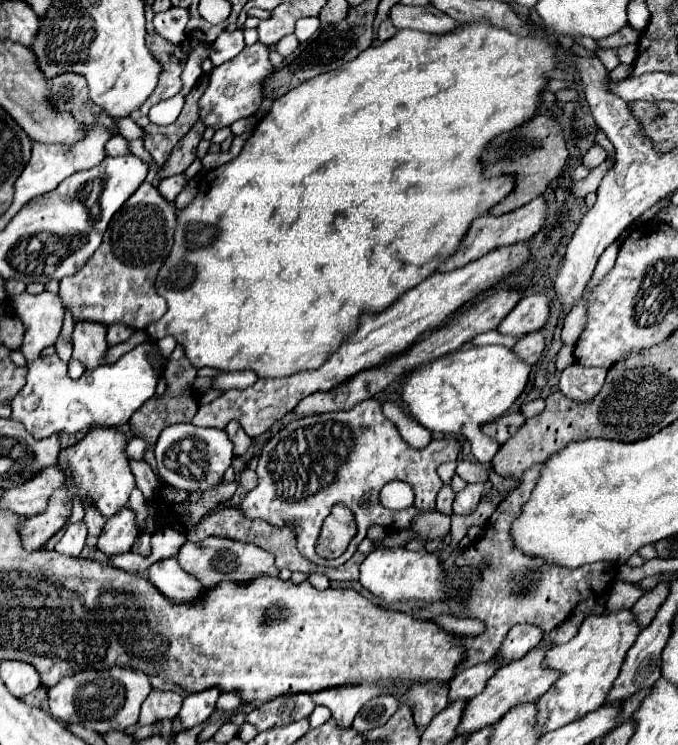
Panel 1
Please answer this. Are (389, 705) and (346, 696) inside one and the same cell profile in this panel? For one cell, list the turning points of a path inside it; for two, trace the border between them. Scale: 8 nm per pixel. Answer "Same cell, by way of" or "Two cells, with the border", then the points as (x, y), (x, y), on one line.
Two cells, with the border (351, 726), (365, 703), (368, 703), (376, 696), (384, 694)

